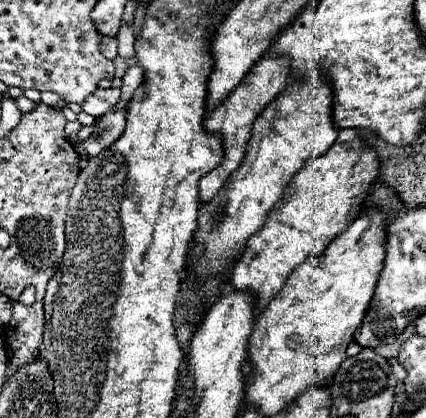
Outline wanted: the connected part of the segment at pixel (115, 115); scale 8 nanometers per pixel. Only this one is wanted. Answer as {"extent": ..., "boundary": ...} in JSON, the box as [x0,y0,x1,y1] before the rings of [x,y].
{"extent":[76,108,128,158],"boundary":[[[128,108],[106,112],[94,124],[94,132],[90,134],[90,138],[86,138],[82,142],[76,142],[76,146],[84,150],[86,158],[98,156],[102,150],[106,150],[108,146],[112,146],[120,138],[120,134],[124,134],[126,114],[128,114]]]}

